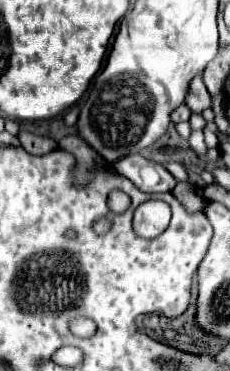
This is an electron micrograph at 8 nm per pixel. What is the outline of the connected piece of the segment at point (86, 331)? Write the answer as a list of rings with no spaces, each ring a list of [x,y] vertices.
[[[89,317],[71,319],[71,321],[69,321],[69,329],[71,329],[71,333],[77,335],[77,337],[91,337],[91,335],[95,335],[95,331],[97,331],[95,321],[89,319]]]

